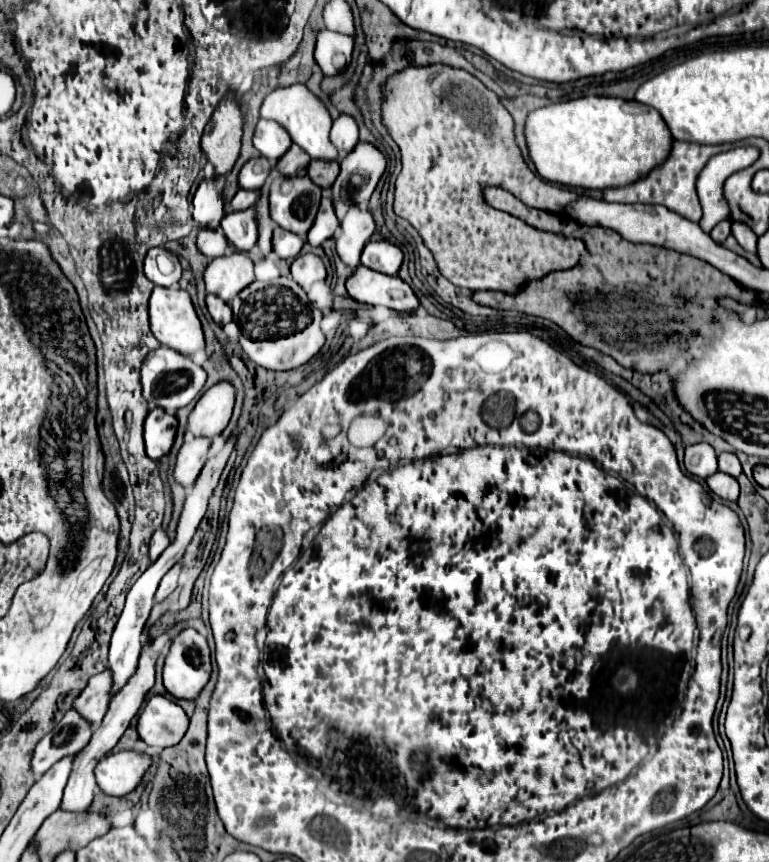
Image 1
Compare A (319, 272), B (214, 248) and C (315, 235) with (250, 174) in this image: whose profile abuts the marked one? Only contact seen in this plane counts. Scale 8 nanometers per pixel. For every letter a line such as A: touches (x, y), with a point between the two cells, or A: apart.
A: apart
B: apart
C: apart

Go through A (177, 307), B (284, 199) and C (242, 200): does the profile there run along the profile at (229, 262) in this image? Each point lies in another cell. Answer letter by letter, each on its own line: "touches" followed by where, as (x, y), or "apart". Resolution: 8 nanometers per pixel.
A: apart
B: apart
C: apart

